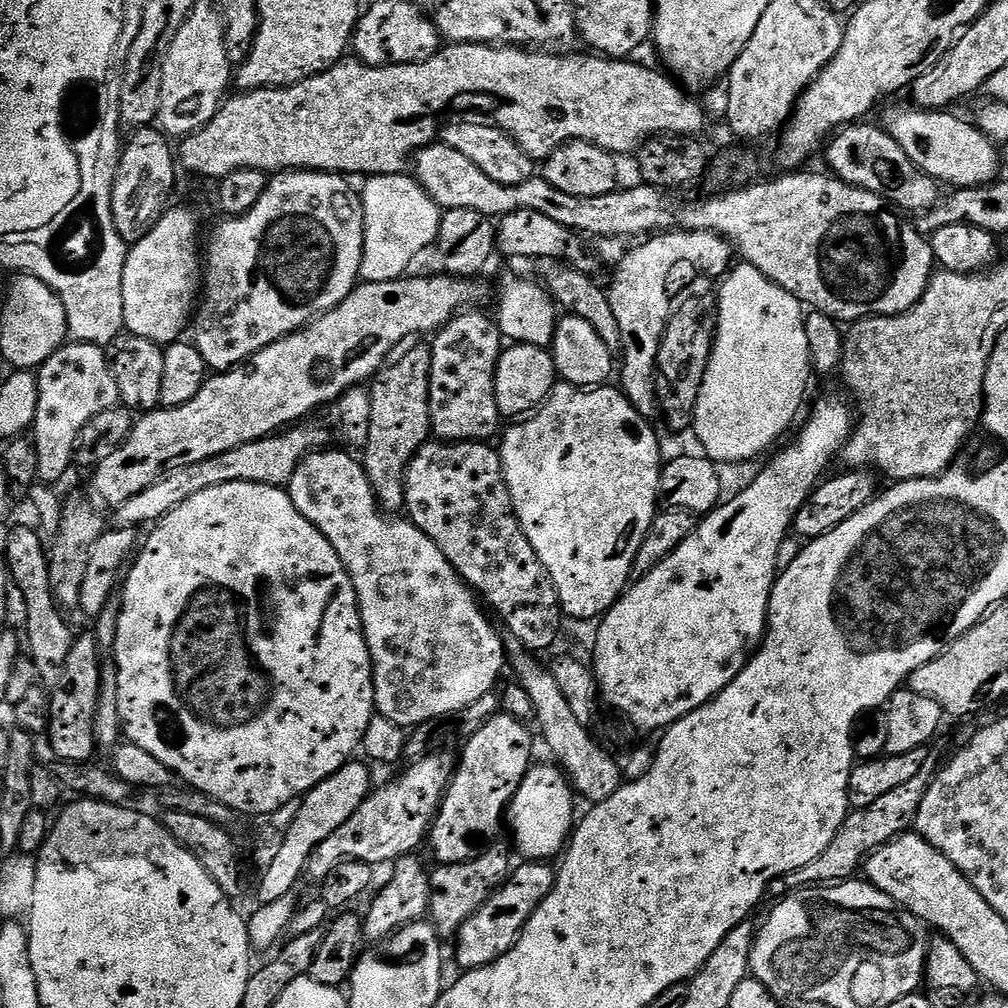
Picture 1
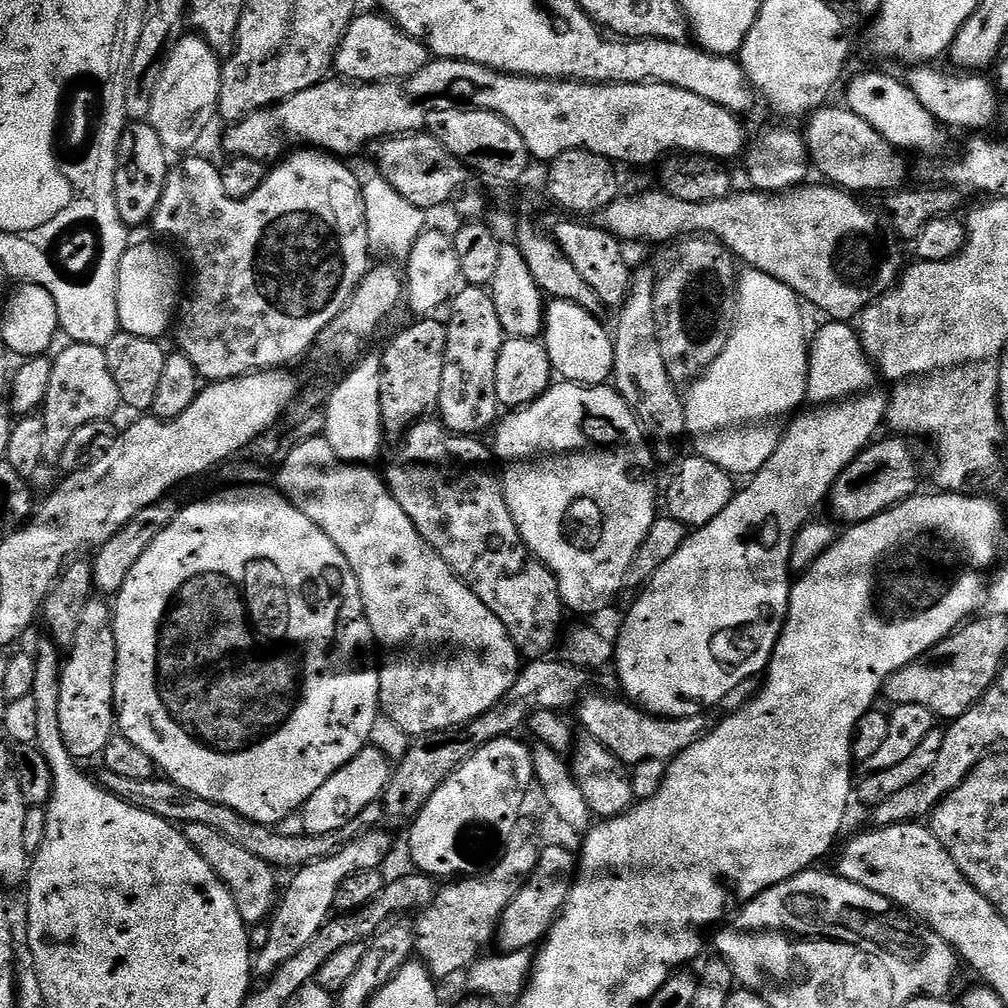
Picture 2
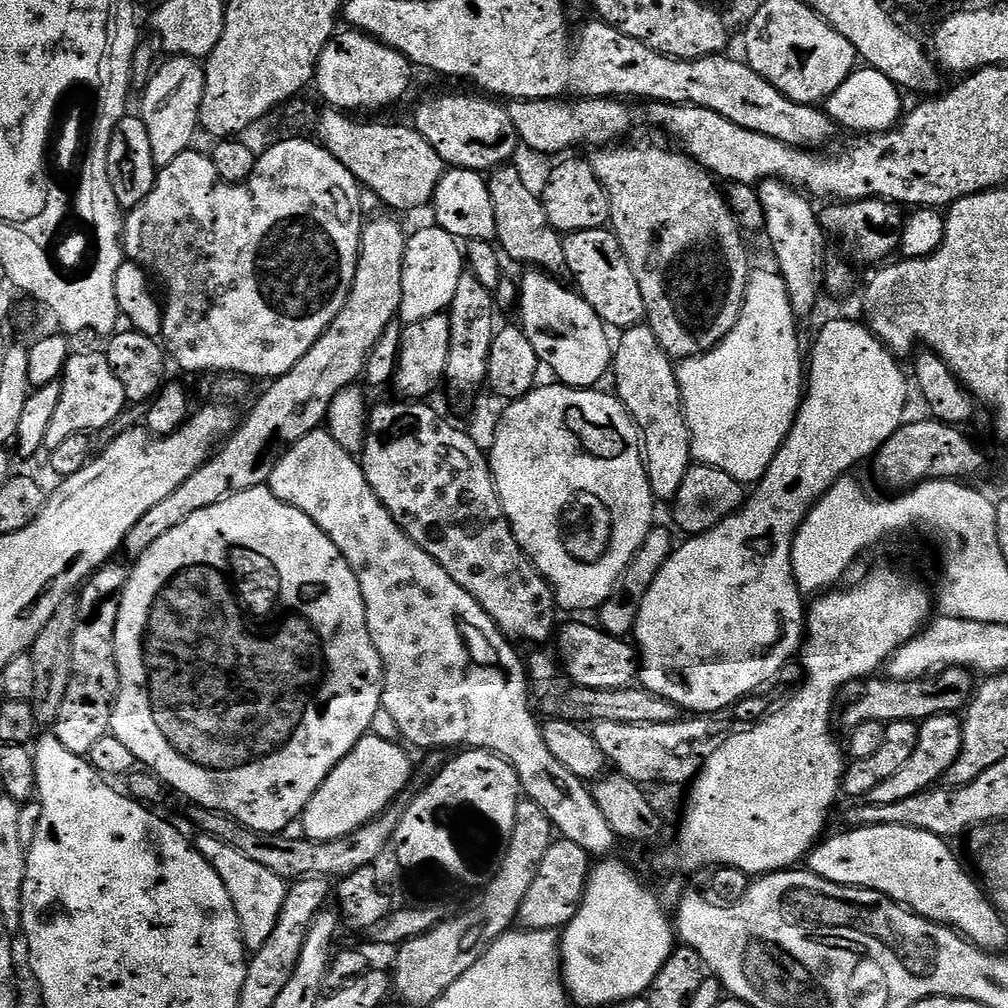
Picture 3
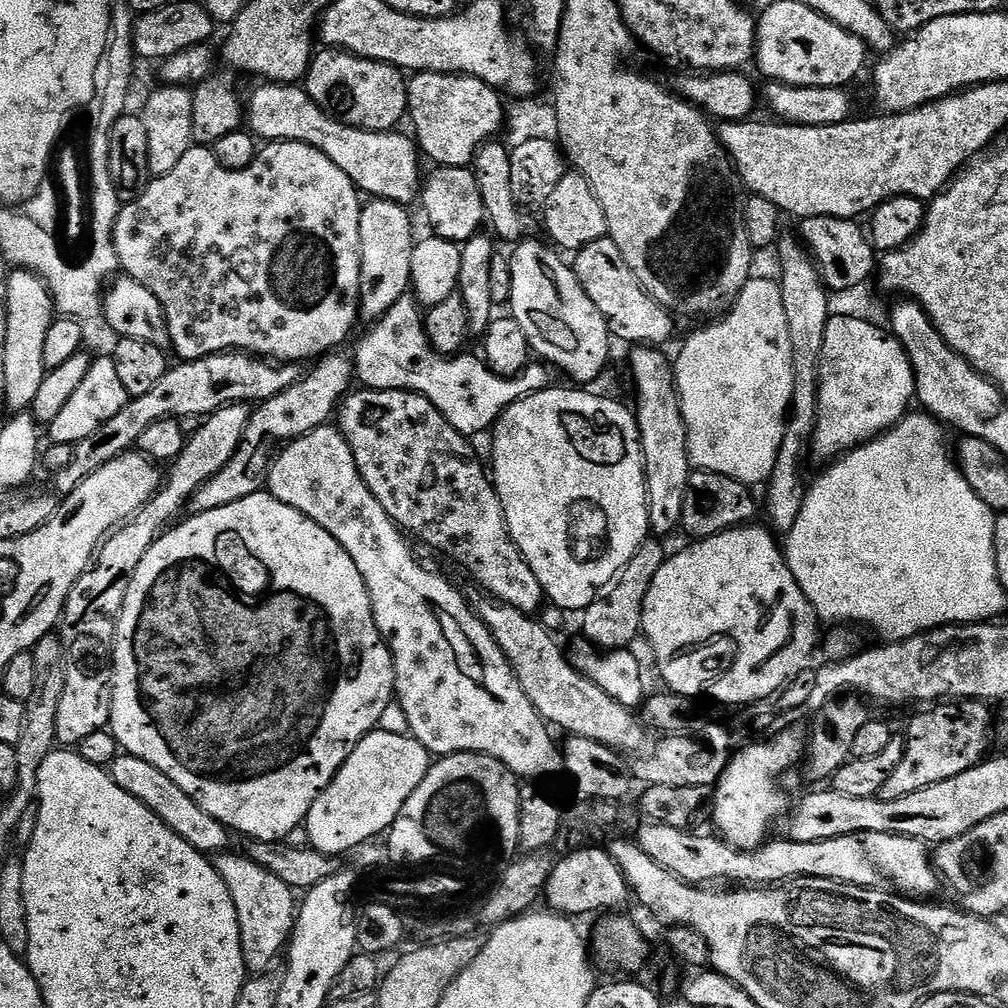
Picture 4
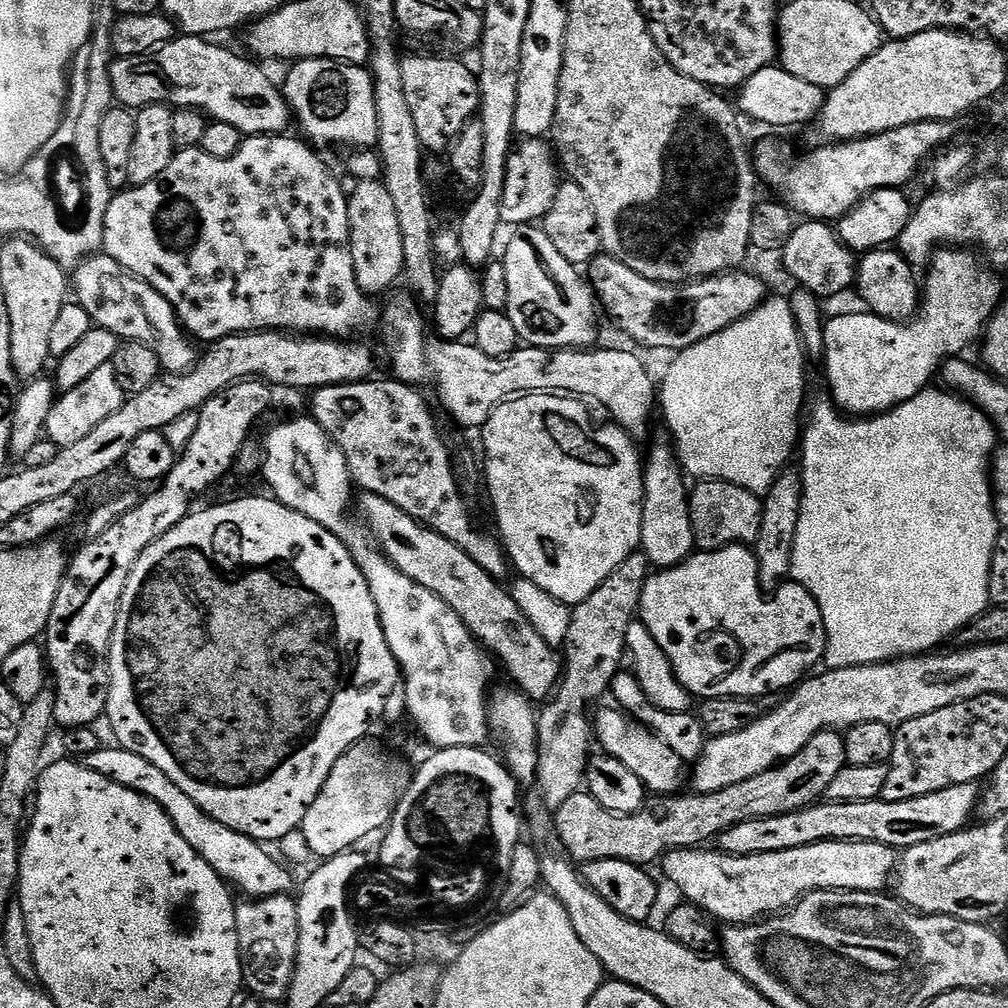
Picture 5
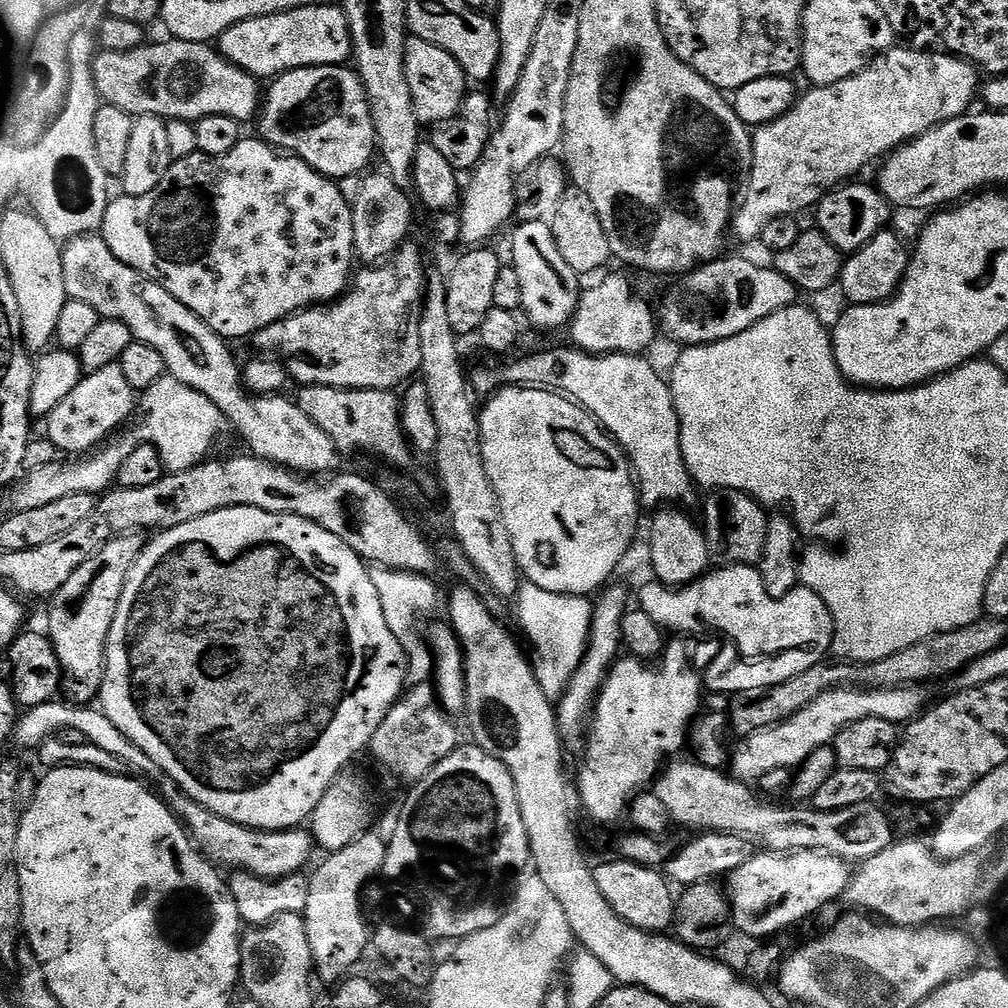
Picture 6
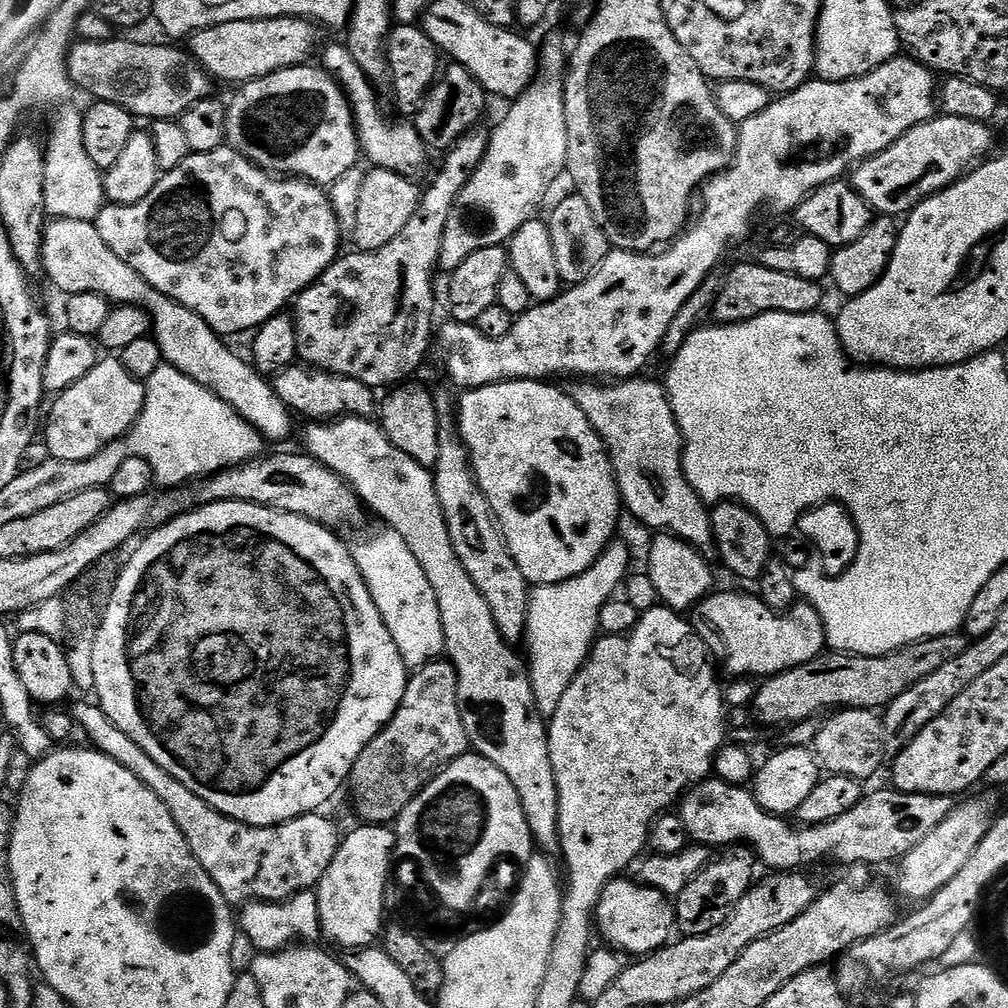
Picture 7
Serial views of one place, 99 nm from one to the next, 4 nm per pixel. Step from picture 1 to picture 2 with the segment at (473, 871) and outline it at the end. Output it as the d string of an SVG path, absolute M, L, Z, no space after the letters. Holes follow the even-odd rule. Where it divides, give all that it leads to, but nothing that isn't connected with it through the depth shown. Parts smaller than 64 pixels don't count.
M521 818L514 826L514 835L506 842L500 859L479 876L453 879L437 891L432 900L414 920L414 952L433 977L463 973L481 959L487 944L493 941L496 924L506 906L518 894L540 857L541 845L536 844L536 828Z

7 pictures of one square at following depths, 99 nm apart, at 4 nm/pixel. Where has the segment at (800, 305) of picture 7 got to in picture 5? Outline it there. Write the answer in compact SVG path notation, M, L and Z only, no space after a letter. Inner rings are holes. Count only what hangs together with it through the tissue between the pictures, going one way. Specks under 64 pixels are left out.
M601 254L593 258L587 265L586 276L590 281L590 287L598 301L599 307L608 311L608 316L633 340L644 348L665 348L671 354L679 354L685 348L694 346L722 330L726 330L731 324L737 324L742 318L746 318L769 299L768 288L756 276L751 276L745 270L733 270L718 276L708 276L705 280L685 282L679 286L660 284L650 278L642 278L642 274L630 270L626 262L618 262L618 258Z

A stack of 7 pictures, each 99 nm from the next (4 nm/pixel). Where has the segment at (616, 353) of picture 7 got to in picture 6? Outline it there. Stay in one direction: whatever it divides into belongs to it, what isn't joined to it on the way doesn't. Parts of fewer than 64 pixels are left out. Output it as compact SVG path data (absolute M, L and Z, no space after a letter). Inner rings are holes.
M893 46L886 52L881 52L875 60L864 67L858 74L854 74L850 78L846 78L837 84L825 84L823 86L813 87L812 92L808 92L799 97L796 103L786 114L782 114L774 122L759 125L752 132L752 169L748 171L746 187L742 192L742 199L739 201L738 207L735 209L732 222L730 225L731 235L737 236L740 240L759 241L760 234L766 222L772 222L774 218L782 218L783 216L795 217L796 212L800 212L803 208L811 209L815 205L818 197L837 186L843 185L845 182L851 181L855 172L860 172L867 166L871 160L879 161L881 158L887 157L889 153L900 147L902 144L908 143L921 136L924 132L929 132L931 128L938 127L939 124L945 124L947 120L953 120L959 116L965 115L973 107L972 99L977 99L978 89L982 84L982 76L973 64L966 60L960 59L959 56L950 56L947 52L939 50L921 50L911 46ZM608 276L601 284L585 291L580 304L572 316L570 325L571 343L583 352L593 352L596 356L607 356L609 352L629 354L647 353L652 339L658 336L658 316L652 308L632 289L632 284L624 276Z

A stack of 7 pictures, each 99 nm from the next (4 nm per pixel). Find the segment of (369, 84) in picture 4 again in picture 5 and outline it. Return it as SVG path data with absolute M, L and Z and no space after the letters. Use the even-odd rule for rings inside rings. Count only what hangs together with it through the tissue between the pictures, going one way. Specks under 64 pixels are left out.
M297 60L289 68L292 69L289 70L288 77L285 78L284 84L282 80L284 98L288 101L288 106L292 110L295 123L297 125L300 123L301 130L305 132L303 135L307 137L313 145L321 146L320 144L341 144L342 147L348 148L347 150L372 150L379 145L380 135L378 134L378 106L376 105L376 94L374 92L372 74L367 67L359 64L344 64L341 60Z

